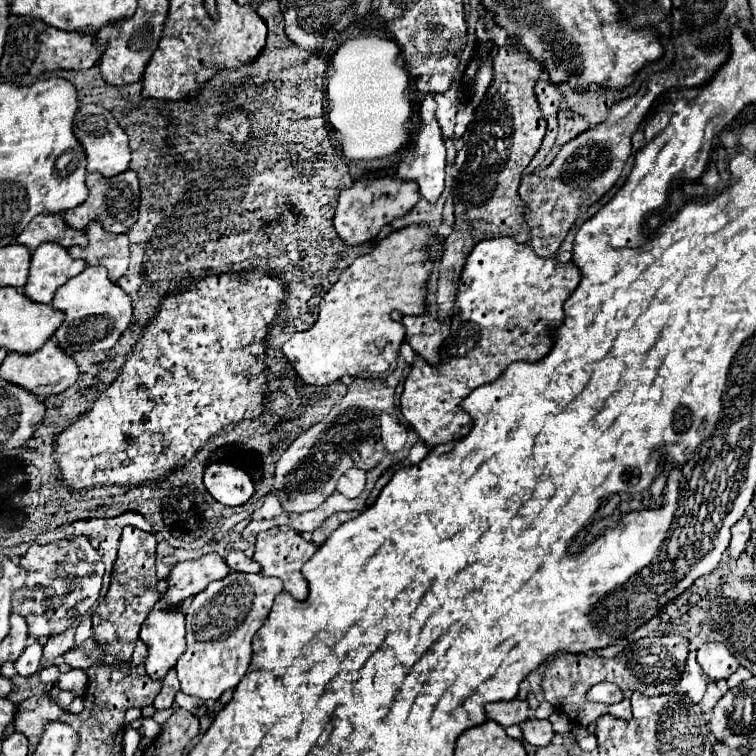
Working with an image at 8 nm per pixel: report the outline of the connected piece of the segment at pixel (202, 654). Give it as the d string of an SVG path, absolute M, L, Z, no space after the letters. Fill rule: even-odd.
M229 572L191 600L185 610L187 650L175 666L183 694L217 700L225 690L239 684L251 660L251 638L267 620L273 600L281 590L283 582L275 576Z

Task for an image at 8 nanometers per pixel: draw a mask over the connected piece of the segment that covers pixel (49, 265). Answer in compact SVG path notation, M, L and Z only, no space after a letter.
M53 242L39 244L33 250L29 280L23 288L23 294L35 302L49 304L55 290L77 276L83 268L85 262L69 256L67 248L61 248Z

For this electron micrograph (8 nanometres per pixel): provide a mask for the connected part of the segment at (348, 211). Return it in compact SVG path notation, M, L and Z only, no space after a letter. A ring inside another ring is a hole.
M369 174L361 180L357 180L351 188L341 190L339 194L339 204L335 208L335 218L333 226L337 234L349 244L363 244L367 240L377 238L379 230L387 224L391 224L395 218L405 216L419 200L419 188L415 182L399 180L395 176L375 176Z

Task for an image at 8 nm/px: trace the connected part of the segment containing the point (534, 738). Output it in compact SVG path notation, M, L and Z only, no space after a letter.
M525 720L519 724L521 730L523 730L523 738L525 742L533 744L533 746L549 746L551 744L551 738L555 736L553 732L553 726L549 720Z

